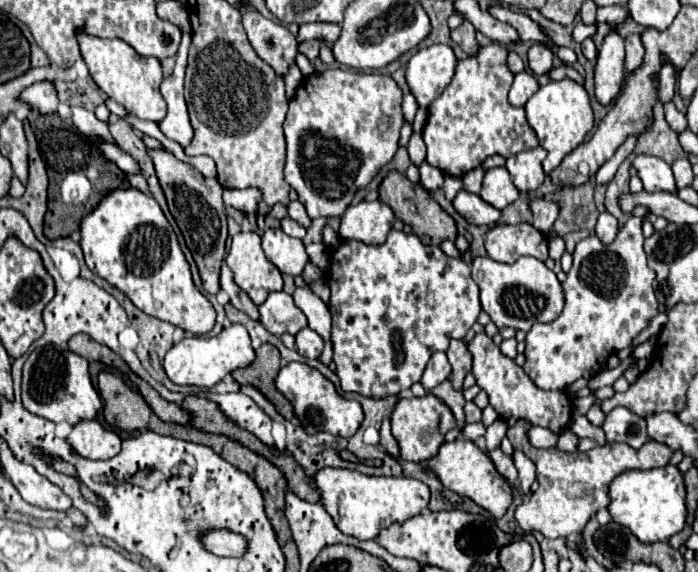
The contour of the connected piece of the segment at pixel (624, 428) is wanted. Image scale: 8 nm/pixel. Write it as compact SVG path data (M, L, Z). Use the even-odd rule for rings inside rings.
M614 407L602 425L608 443L628 443L634 449L640 449L648 441L644 419L632 413L626 407Z

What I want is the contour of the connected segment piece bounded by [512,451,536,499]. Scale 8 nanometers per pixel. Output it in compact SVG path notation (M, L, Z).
M516 451L514 453L514 465L518 469L518 481L520 481L520 489L524 491L524 499L528 499L532 493L530 493L530 485L534 483L536 479L536 467L532 465L532 461L528 461L528 457L524 457L524 453Z

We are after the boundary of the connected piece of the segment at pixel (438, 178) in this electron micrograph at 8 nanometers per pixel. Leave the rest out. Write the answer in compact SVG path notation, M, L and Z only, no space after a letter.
M426 161L420 165L420 185L428 191L432 189L440 189L444 183L444 173L440 173L440 169L428 165Z

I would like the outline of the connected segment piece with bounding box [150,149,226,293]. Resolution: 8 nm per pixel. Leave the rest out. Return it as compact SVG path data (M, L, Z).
M154 149L150 153L156 167L156 175L168 199L168 207L186 239L186 245L190 247L196 259L204 289L208 293L218 293L220 265L224 261L224 243L226 243L226 211L222 201L222 185L218 183L218 179L208 179L192 165L176 159L170 151Z

